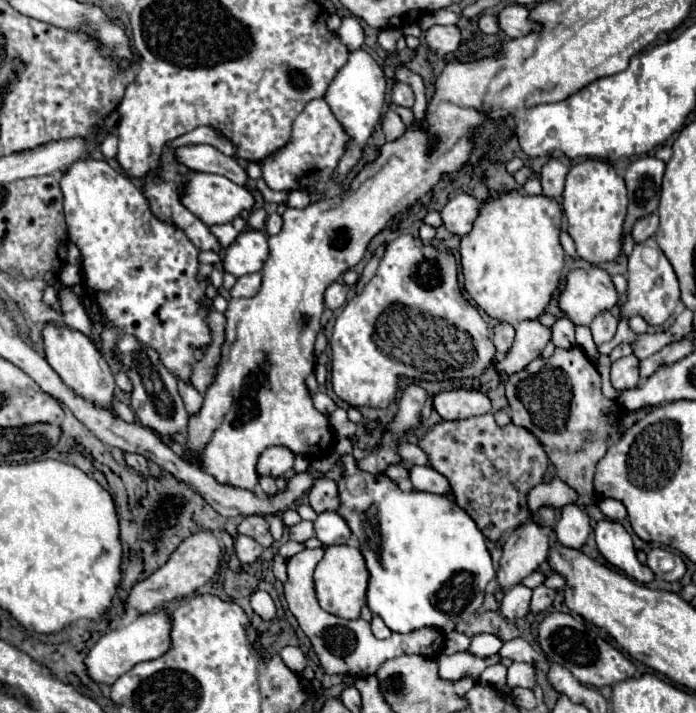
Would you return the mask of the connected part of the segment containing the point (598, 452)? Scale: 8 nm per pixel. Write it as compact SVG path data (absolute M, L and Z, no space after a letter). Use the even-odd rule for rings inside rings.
M580 346L556 348L550 358L538 356L526 368L512 374L506 382L506 398L510 404L510 416L516 426L530 430L544 446L548 460L556 468L556 476L578 492L576 504L588 504L592 492L592 478L598 460L606 454L608 444L614 442L620 434L616 418L616 400L606 398L600 390L600 372L590 362Z

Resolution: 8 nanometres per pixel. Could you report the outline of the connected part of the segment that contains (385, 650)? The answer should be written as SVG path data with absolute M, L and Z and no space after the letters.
M314 548L314 550L304 550L298 552L296 556L288 558L288 580L284 582L284 594L286 594L286 602L288 602L288 610L296 616L302 632L310 638L314 652L320 658L320 664L324 668L326 674L340 674L340 676L352 676L352 678L362 678L368 674L374 674L376 668L388 660L388 658L396 658L400 654L406 654L404 644L402 644L402 636L400 634L392 634L386 640L378 640L372 630L370 624L362 618L358 620L344 620L338 618L326 610L320 608L316 596L314 596L314 582L312 582L312 572L316 568L316 562L322 560L324 556L324 548Z

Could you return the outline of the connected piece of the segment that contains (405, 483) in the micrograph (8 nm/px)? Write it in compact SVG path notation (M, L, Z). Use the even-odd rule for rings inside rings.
M390 464L388 466L388 470L386 470L386 474L392 478L392 480L396 480L398 484L400 484L400 488L404 488L404 490L408 490L408 488L412 488L412 484L410 484L410 480L408 480L408 470L406 470L406 464Z

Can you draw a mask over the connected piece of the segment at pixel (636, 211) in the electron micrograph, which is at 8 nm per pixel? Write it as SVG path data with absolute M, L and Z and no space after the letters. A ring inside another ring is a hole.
M642 156L628 166L624 180L628 186L630 204L628 204L624 234L632 230L632 224L640 220L640 216L648 216L658 208L664 168L666 164L656 156Z

